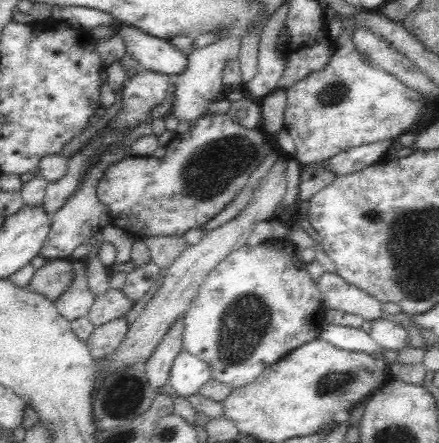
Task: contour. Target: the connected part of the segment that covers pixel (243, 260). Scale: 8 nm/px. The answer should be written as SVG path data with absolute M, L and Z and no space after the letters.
M272 239L258 247L240 248L219 262L200 286L198 296L184 316L181 348L201 358L210 367L215 381L233 389L248 386L288 352L319 335L325 320L320 289L307 264L298 260L296 251L296 246L285 239Z

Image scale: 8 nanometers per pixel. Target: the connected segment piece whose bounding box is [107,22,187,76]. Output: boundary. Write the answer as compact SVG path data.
M110 23L107 27L120 37L125 53L138 60L144 69L176 76L187 67L187 57L168 39L154 38L134 27L122 23Z

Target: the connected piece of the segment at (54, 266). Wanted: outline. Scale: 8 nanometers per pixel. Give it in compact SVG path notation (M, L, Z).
M47 259L42 267L34 271L28 287L53 302L63 293L71 280L68 259Z

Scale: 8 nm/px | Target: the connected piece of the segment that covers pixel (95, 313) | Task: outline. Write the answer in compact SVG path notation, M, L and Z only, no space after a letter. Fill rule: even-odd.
M110 289L104 296L95 298L86 319L95 329L98 326L124 317L134 305L128 301L121 290Z

